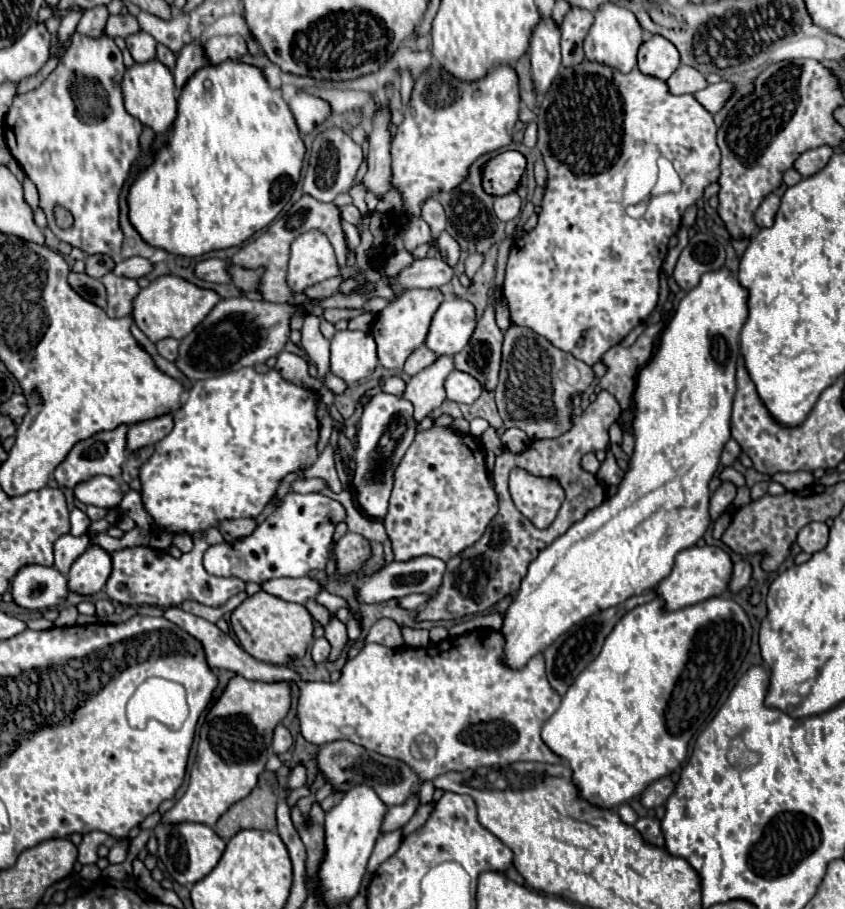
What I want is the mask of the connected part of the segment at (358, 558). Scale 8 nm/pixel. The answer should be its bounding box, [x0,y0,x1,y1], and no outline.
[337,531,369,573]

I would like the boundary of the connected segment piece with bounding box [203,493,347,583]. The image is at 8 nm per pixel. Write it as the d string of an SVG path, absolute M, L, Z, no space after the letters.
M287 493L281 507L259 523L249 537L209 547L203 557L205 571L209 575L239 577L255 583L273 577L305 577L313 569L323 571L329 559L335 559L335 553L331 551L331 547L335 547L333 533L343 521L347 521L345 507L331 497L323 493Z

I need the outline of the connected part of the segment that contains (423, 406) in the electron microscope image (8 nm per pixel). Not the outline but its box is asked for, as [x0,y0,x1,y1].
[401,357,455,421]

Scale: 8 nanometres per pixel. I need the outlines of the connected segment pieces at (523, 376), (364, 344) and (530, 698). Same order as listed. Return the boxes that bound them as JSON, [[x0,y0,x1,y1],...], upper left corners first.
[[495,325,593,439],[331,329,377,385],[163,607,561,805]]

